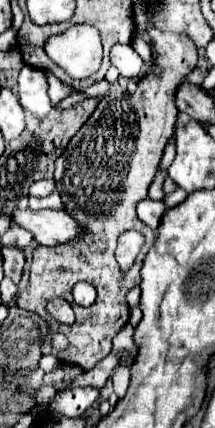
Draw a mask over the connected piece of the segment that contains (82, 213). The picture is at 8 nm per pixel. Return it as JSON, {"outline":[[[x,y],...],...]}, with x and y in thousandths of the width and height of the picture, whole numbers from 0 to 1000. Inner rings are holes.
{"outline":[[[693,65],[693,89],[721,112],[721,150],[684,164],[684,178],[647,192],[637,210],[600,234],[526,234],[526,220],[507,215],[451,243],[423,276],[330,322],[302,355],[256,374],[256,430],[302,491],[340,495],[340,509],[414,533],[414,551],[395,551],[395,561],[340,561],[340,570],[163,584],[135,664],[79,692],[88,720],[144,724],[181,738],[219,738],[219,706],[237,696],[302,696],[340,715],[358,738],[340,762],[293,762],[265,748],[228,752],[256,776],[302,780],[321,794],[302,818],[247,827],[265,841],[358,850],[386,864],[423,864],[516,822],[535,780],[581,762],[581,738],[600,734],[581,687],[600,668],[647,664],[665,603],[730,561],[721,542],[637,514],[628,481],[647,467],[684,463],[684,439],[721,416],[758,346],[805,318],[823,276],[823,248],[805,234],[814,210],[916,150],[916,112],[870,84],[767,79],[730,65]],[[609,533],[656,542],[684,561],[647,589],[647,607],[628,607],[591,645],[572,645],[535,607],[535,575],[544,556]],[[191,584],[219,584],[209,607],[181,598]],[[377,654],[433,664],[451,678],[451,701],[405,720],[358,715],[330,692],[330,673]]]}

